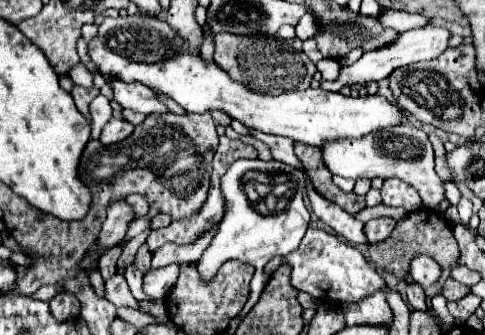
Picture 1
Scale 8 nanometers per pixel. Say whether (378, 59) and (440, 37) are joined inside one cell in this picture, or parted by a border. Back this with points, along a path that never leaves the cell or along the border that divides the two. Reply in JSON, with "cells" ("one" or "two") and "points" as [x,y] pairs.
{"cells":"one","points":[[410,49]]}

